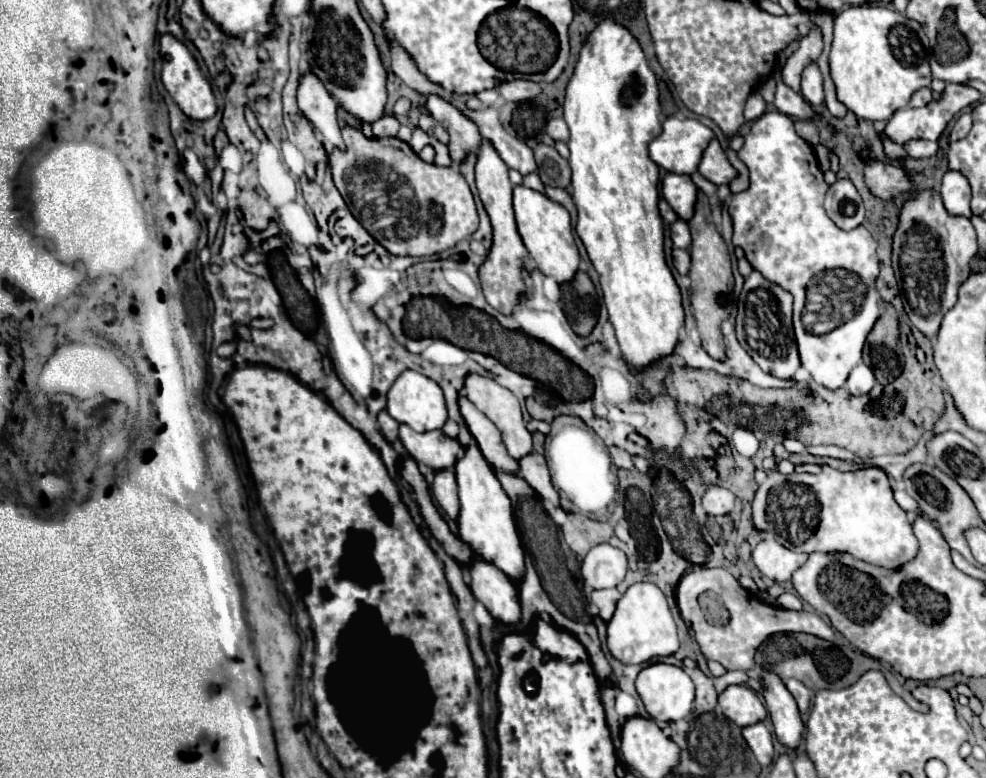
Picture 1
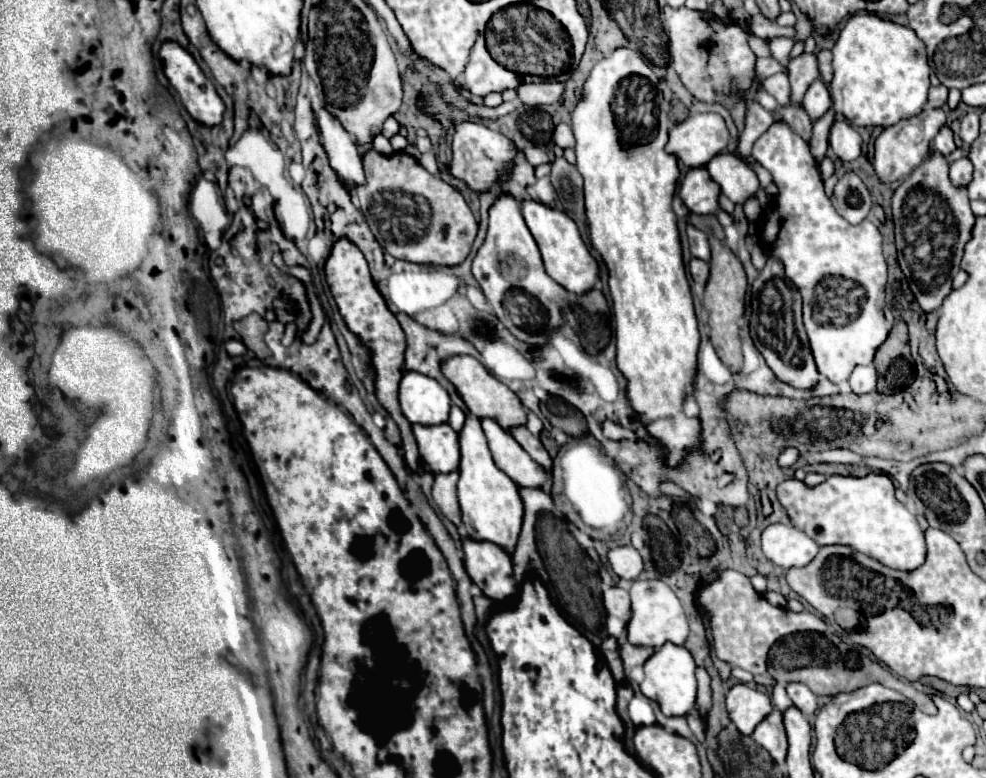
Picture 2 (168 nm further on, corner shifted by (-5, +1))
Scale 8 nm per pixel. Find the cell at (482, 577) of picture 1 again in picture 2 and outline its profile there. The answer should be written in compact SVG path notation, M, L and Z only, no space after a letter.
M465 540L465 568L469 578L483 590L491 600L505 600L517 592L513 580L513 564L507 552L501 552L495 544Z

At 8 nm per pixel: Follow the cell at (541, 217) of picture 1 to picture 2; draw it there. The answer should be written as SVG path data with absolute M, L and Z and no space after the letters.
M531 198L521 200L521 212L523 212L523 218L525 218L539 250L541 250L545 272L557 284L561 284L567 292L581 294L581 292L587 292L589 288L593 288L599 268L597 268L597 262L593 260L593 256L589 254L585 242L581 240L577 224L565 212L549 208L549 206L535 202Z

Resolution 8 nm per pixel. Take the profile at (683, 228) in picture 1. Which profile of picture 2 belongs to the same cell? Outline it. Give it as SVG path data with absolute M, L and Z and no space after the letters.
M687 224L687 238L689 238L689 248L691 248L691 254L695 258L701 258L701 260L709 260L709 242L707 242L707 236L697 230L695 226Z

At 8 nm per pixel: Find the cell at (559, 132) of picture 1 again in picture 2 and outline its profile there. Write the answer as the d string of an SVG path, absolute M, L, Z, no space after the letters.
M557 124L553 132L553 142L561 148L573 148L575 146L575 136L571 132L569 124Z

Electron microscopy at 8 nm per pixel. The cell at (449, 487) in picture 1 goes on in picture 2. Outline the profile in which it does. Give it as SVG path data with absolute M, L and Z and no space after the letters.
M449 472L449 474L437 474L435 484L433 484L433 500L441 508L441 512L457 526L461 528L461 510L457 502L457 480L459 472Z

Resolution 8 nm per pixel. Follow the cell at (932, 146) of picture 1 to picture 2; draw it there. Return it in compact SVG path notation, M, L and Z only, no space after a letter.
M947 125L939 131L930 144L931 151L938 151L944 156L949 155L956 149L953 132Z

